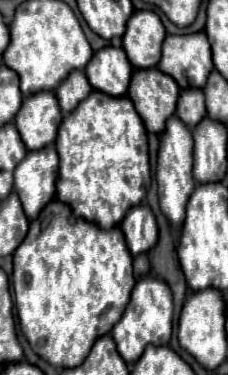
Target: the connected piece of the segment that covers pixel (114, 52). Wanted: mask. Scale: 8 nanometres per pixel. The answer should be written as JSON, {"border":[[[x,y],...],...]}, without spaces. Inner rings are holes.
{"border":[[[105,46],[93,54],[85,66],[85,74],[95,90],[125,96],[133,74],[133,66],[123,48]]]}

